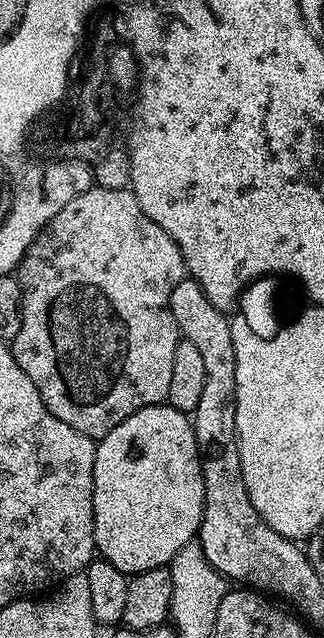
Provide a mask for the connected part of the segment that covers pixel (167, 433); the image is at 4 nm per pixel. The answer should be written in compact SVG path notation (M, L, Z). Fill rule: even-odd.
M167 402L155 404L130 414L130 418L126 418L126 422L118 422L118 426L114 426L114 430L110 430L110 434L106 434L98 441L94 454L94 542L99 559L110 562L110 566L122 570L125 574L135 574L171 565L178 550L182 550L182 546L191 544L197 539L203 509L204 479L200 465L200 451L196 441L196 431L192 428L189 413L180 412Z

